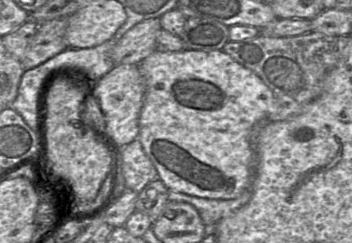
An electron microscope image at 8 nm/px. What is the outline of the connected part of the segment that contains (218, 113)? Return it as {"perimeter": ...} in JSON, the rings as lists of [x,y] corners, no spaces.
{"perimeter":[[[155,50],[138,64],[144,80],[145,93],[139,116],[138,140],[158,172],[158,178],[169,190],[191,196],[231,200],[238,198],[247,188],[250,181],[250,148],[247,134],[250,126],[261,117],[268,117],[272,113],[275,97],[272,90],[253,71],[242,66],[222,50],[188,50],[177,52],[162,52]]]}

